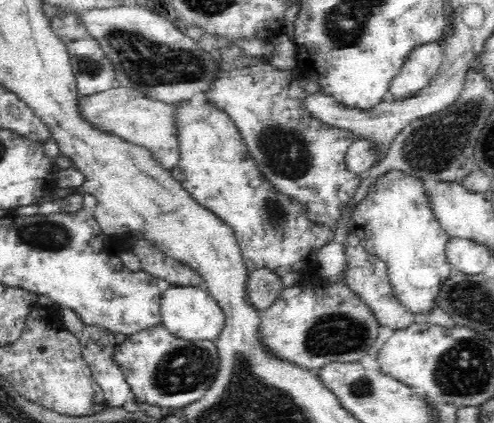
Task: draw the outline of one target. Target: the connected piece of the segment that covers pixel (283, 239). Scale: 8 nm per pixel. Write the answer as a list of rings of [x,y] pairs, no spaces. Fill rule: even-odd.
[[[190,98],[177,100],[173,103],[173,121],[179,163],[170,170],[172,178],[201,206],[233,227],[247,270],[272,268],[284,276],[293,268],[303,266],[301,260],[309,258],[333,238],[331,229],[312,224],[299,203],[279,195],[263,179],[236,122],[209,98],[197,106],[191,104]]]

